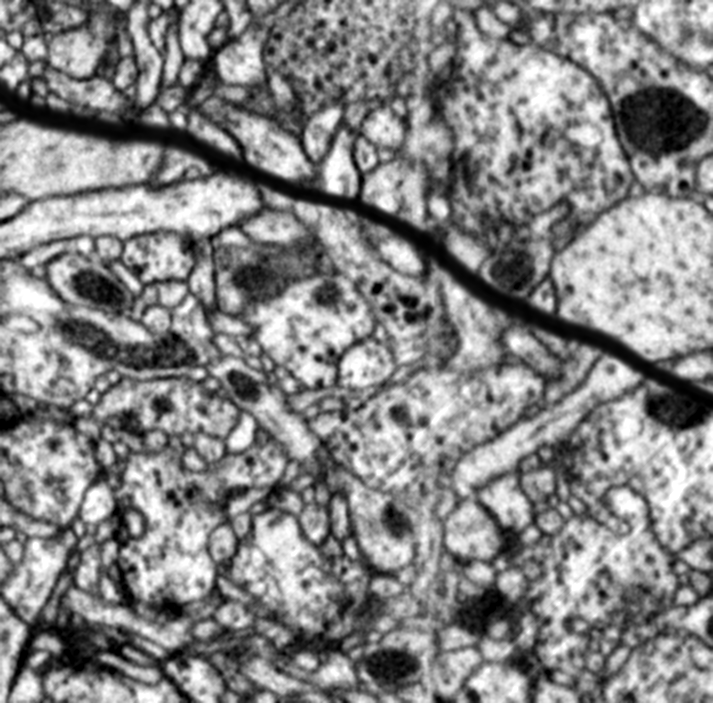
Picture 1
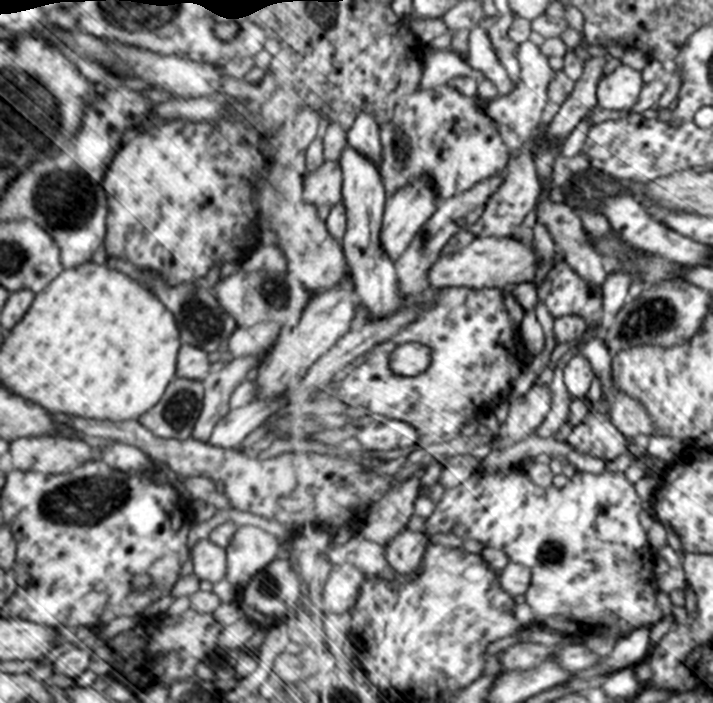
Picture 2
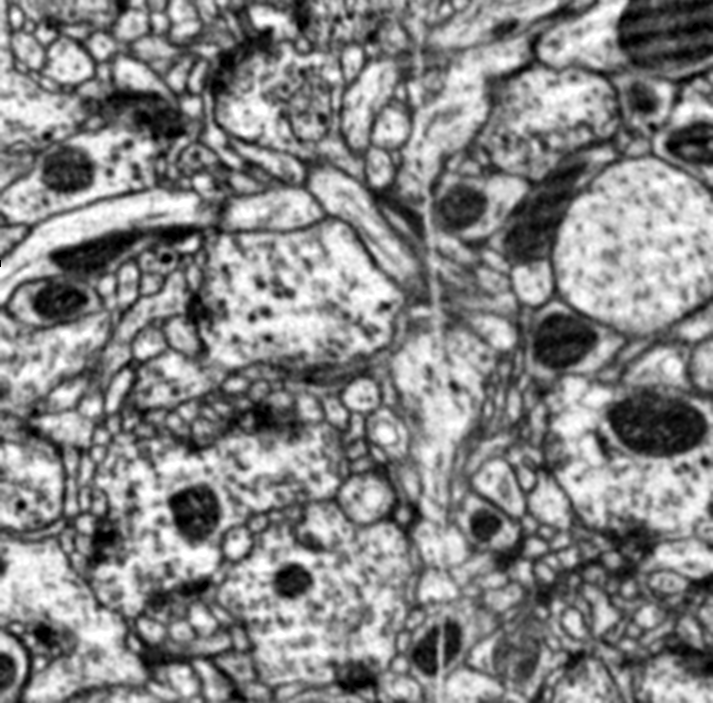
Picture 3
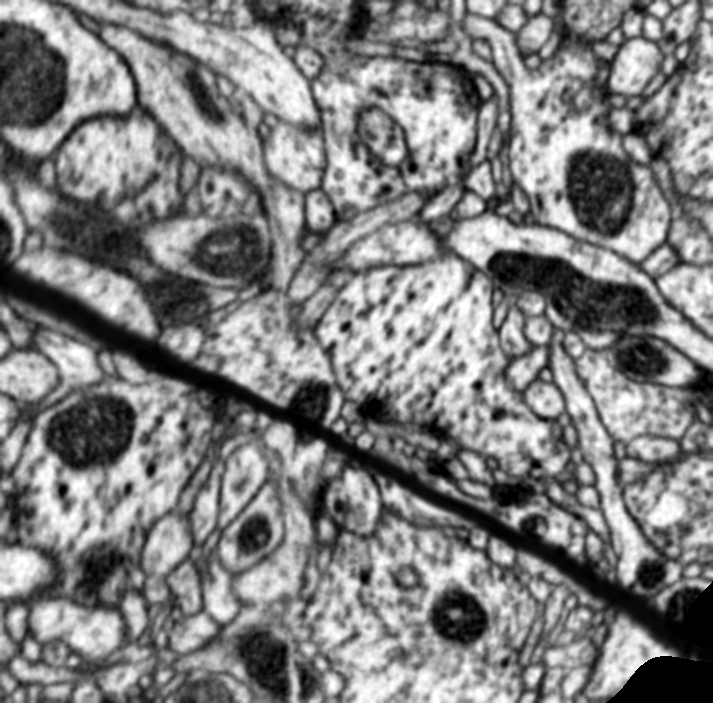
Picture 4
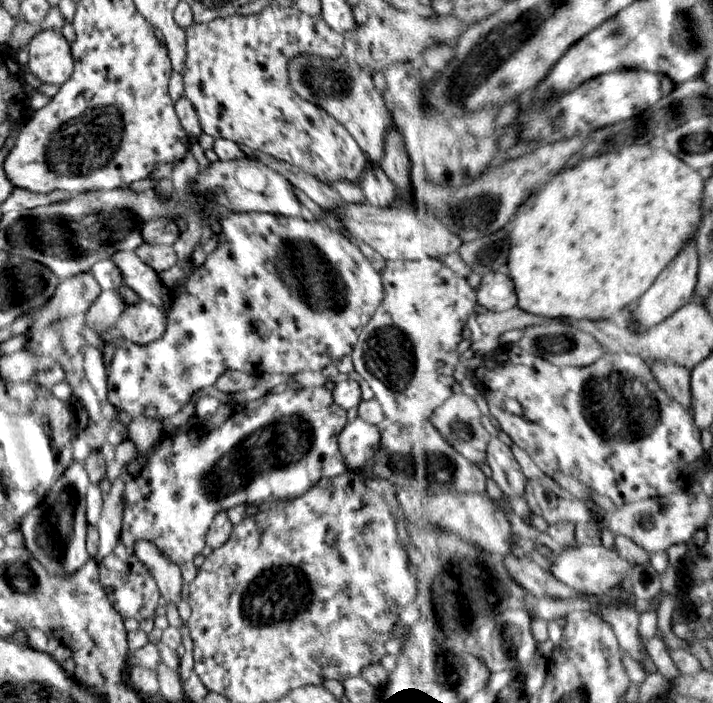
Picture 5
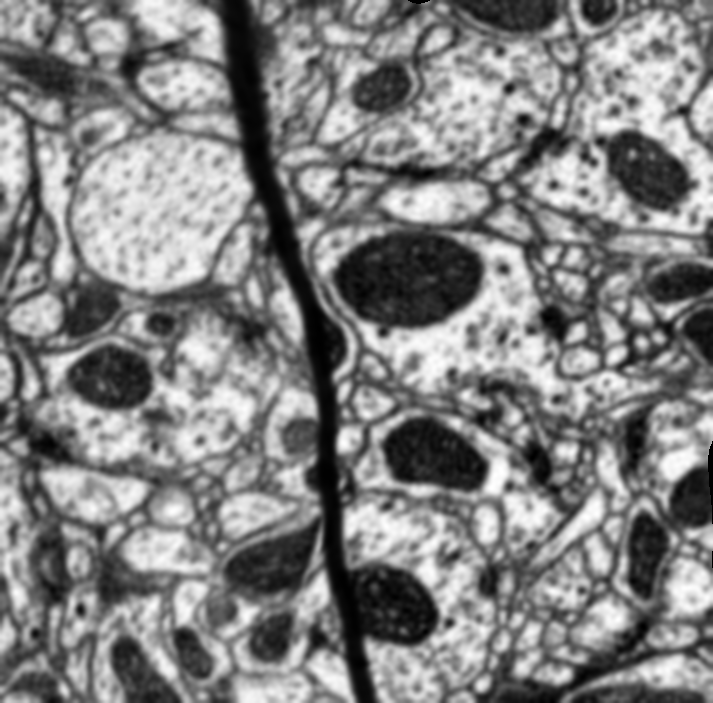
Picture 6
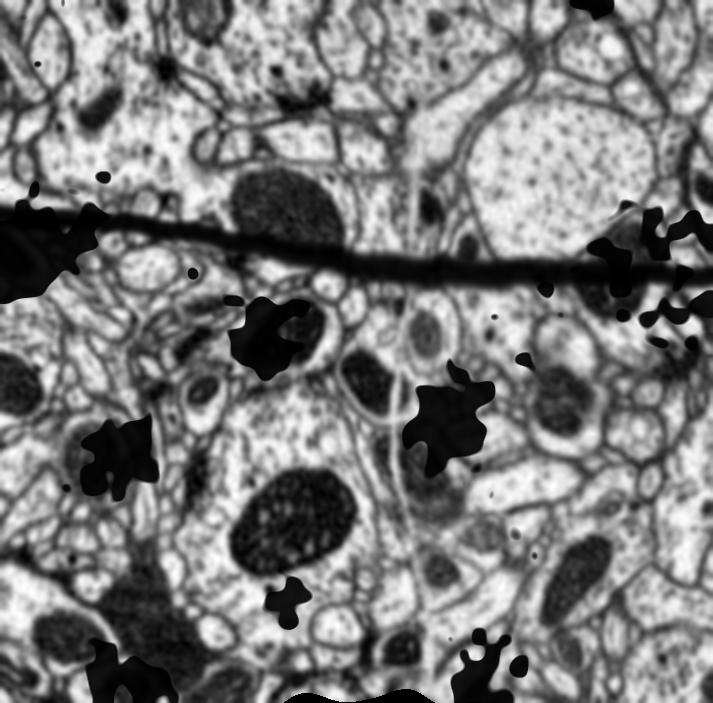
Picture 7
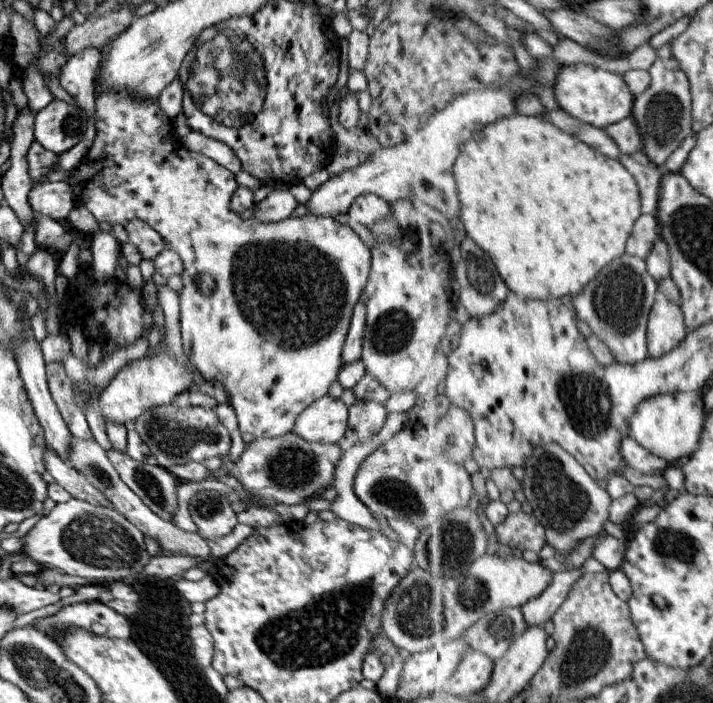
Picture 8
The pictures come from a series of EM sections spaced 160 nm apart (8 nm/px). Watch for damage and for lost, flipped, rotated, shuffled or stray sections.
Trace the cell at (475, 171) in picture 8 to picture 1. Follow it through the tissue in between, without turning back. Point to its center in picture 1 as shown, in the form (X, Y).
(657, 280)

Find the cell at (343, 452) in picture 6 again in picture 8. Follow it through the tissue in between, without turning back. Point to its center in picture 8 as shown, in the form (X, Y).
(365, 419)

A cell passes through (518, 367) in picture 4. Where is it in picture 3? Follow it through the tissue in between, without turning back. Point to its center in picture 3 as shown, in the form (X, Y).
(180, 333)

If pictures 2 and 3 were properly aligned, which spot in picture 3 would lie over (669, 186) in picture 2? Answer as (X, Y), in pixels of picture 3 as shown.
(44, 164)

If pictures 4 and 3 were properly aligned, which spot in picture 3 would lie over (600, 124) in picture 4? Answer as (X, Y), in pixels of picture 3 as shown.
(87, 115)

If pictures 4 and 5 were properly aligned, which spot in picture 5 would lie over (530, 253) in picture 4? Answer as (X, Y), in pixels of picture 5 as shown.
(160, 197)

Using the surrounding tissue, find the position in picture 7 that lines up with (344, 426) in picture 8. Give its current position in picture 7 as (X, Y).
(341, 289)

